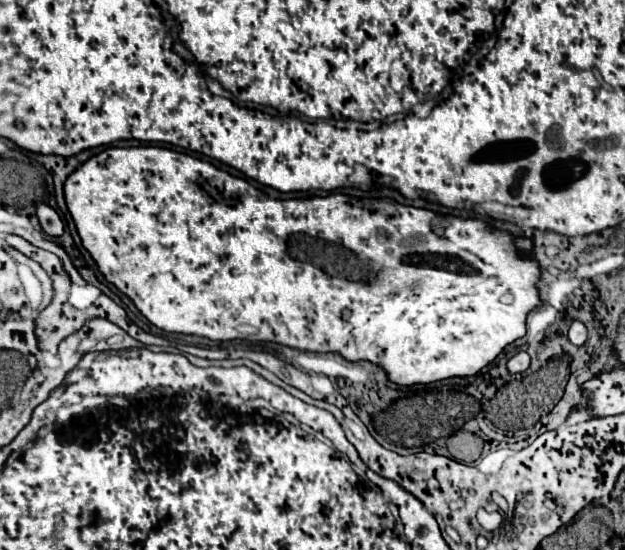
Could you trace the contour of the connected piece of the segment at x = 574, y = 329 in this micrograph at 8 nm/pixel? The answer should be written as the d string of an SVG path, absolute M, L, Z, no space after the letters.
M573 322L571 328L569 328L569 340L571 340L575 346L583 346L585 340L587 340L587 328L585 328L585 324Z

